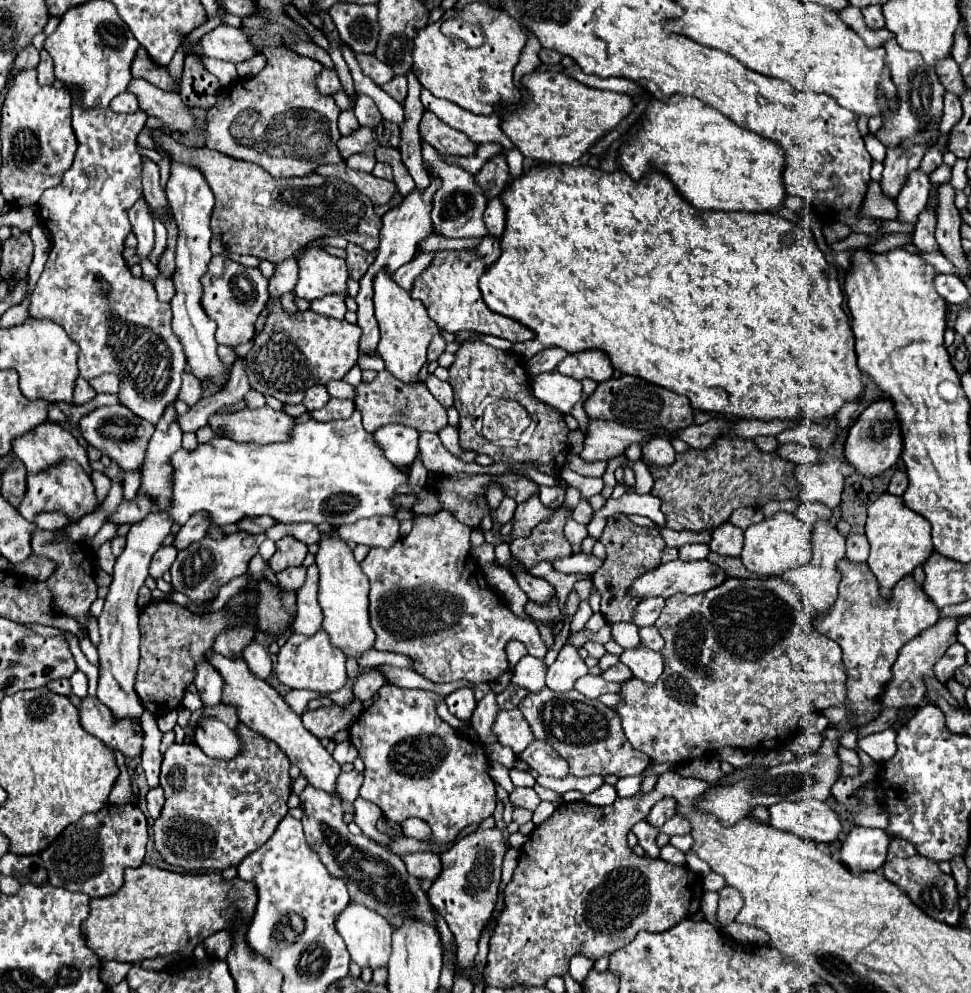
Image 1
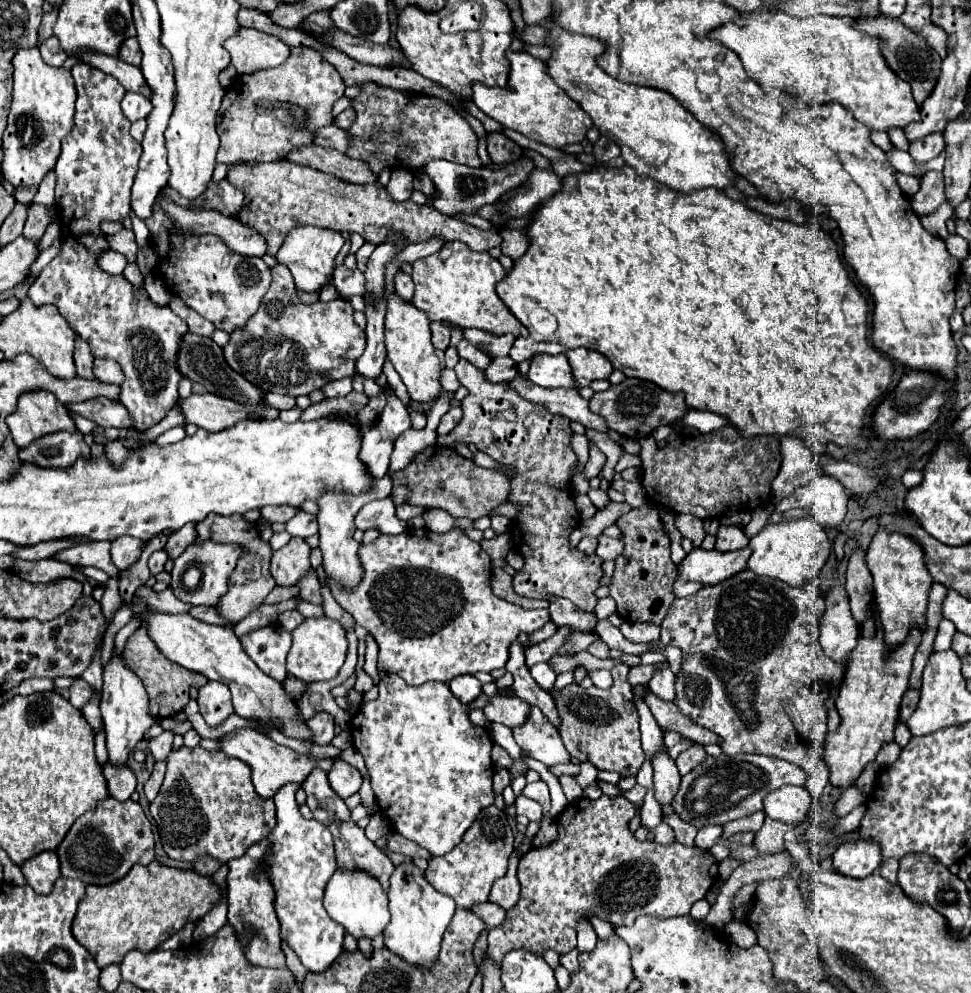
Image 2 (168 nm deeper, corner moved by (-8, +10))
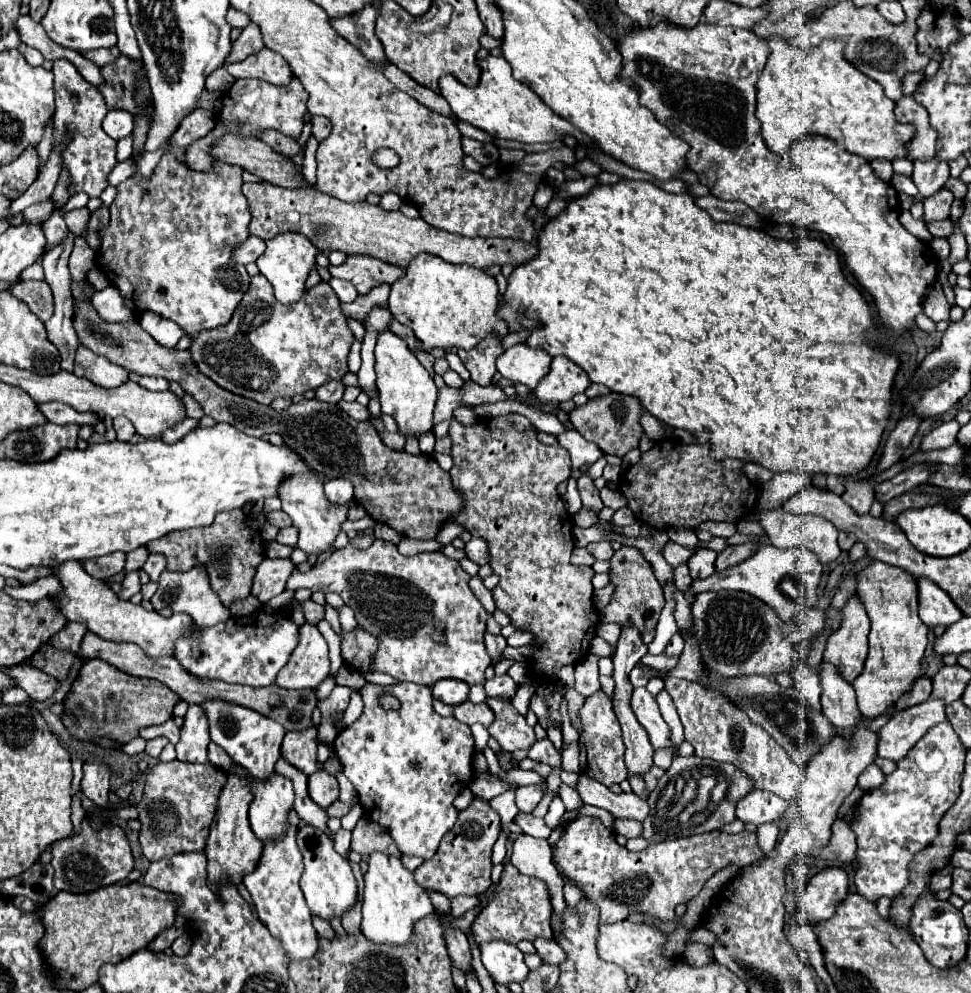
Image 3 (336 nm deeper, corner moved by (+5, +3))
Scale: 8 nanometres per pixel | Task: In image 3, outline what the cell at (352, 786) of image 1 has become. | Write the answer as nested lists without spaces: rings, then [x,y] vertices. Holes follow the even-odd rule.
[[[316,771],[308,777],[308,793],[320,807],[330,807],[338,799],[338,781],[328,771]]]

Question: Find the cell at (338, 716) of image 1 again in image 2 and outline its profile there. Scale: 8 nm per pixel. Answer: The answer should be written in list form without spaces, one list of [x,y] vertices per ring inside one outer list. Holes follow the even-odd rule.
[[[319,712],[311,720],[307,720],[307,728],[311,730],[313,744],[331,744],[333,736],[335,736],[333,716],[325,714],[325,712]]]

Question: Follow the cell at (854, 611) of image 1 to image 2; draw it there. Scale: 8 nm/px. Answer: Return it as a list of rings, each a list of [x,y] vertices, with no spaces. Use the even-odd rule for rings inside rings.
[[[871,604],[871,608],[873,608],[869,612],[871,618],[859,626],[857,648],[849,656],[849,664],[845,672],[847,676],[835,700],[835,708],[841,716],[841,724],[835,732],[827,732],[827,738],[825,738],[823,760],[829,768],[829,784],[837,788],[851,786],[859,778],[859,774],[865,770],[865,766],[875,760],[883,744],[893,740],[893,732],[899,722],[901,696],[909,688],[911,660],[923,636],[917,628],[913,628],[907,640],[895,650],[891,650],[889,656],[885,658],[883,628],[879,622],[879,614],[875,612],[875,604]]]

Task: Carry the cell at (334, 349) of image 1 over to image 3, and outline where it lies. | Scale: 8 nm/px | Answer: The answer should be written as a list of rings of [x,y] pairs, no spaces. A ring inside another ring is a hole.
[[[256,275],[234,311],[234,319],[214,331],[202,331],[190,347],[198,369],[220,387],[270,405],[276,397],[294,397],[348,373],[352,331],[340,311],[340,301],[326,281],[296,303],[280,303],[264,275]]]

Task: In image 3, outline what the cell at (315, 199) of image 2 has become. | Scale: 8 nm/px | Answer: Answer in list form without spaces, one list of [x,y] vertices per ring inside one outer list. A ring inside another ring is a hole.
[[[260,181],[260,183],[244,183],[242,193],[248,199],[252,221],[250,235],[260,239],[270,239],[278,233],[294,231],[306,235],[320,251],[344,251],[344,253],[360,253],[382,259],[390,265],[408,267],[408,263],[420,253],[438,255],[450,263],[466,263],[480,269],[490,265],[520,265],[536,255],[536,243],[526,243],[518,239],[484,239],[484,237],[460,237],[442,229],[432,227],[424,219],[410,219],[402,211],[384,211],[378,205],[370,205],[368,201],[346,203],[328,193],[316,191],[314,187],[300,189],[284,189],[280,185]]]

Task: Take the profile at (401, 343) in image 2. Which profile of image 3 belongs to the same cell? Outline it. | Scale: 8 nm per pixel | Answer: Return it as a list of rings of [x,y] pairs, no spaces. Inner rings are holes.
[[[384,331],[378,337],[376,349],[376,387],[380,391],[382,413],[392,415],[398,421],[398,427],[404,435],[420,435],[432,431],[432,411],[436,405],[438,389],[432,381],[432,375],[422,367],[416,355],[408,349],[406,341],[392,331]]]

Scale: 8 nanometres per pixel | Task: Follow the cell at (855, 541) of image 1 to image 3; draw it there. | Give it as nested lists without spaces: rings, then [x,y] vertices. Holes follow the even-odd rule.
[[[852,593],[842,607],[842,623],[838,631],[830,635],[824,651],[824,661],[832,661],[842,669],[842,677],[850,683],[862,673],[868,653],[868,629],[870,621],[864,603]]]

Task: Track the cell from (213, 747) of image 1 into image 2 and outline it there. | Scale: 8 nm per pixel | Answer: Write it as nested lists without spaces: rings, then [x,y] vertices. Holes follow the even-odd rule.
[[[241,728],[241,730],[235,730],[227,736],[223,736],[221,752],[225,752],[227,756],[239,758],[251,766],[251,782],[263,800],[273,798],[275,792],[279,792],[279,788],[283,788],[283,784],[303,784],[303,780],[309,776],[309,772],[317,766],[317,762],[313,758],[301,756],[301,754],[293,752],[291,748],[279,746],[269,736],[265,736],[257,730],[251,730],[251,728]]]

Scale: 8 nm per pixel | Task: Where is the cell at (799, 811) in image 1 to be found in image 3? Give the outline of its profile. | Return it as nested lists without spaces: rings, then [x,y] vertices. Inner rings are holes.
[[[762,789],[750,791],[744,799],[738,801],[736,805],[736,817],[744,823],[754,823],[754,825],[764,825],[764,823],[776,823],[788,809],[788,803]]]

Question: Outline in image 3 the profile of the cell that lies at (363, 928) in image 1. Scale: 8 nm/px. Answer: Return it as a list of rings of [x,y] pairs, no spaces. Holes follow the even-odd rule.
[[[304,825],[298,831],[298,845],[302,847],[302,855],[304,855],[304,875],[302,875],[302,891],[306,897],[306,903],[312,911],[312,915],[322,917],[326,921],[332,919],[340,919],[356,905],[358,901],[358,883],[356,877],[352,873],[352,867],[348,865],[348,861],[338,855],[334,851],[334,843],[330,837],[326,837],[322,831]]]

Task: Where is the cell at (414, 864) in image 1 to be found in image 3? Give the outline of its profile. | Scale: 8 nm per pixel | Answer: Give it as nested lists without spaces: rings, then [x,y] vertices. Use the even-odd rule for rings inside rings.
[[[362,817],[358,821],[358,825],[354,827],[350,847],[352,847],[352,851],[358,851],[360,855],[370,855],[374,851],[380,851],[386,855],[398,855],[400,857],[400,851],[396,849],[388,831],[378,827],[378,823],[374,823],[372,819],[366,819],[366,817]]]

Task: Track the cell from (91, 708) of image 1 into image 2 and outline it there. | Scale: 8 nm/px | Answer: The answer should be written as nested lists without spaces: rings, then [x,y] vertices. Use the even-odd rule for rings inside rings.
[[[77,678],[77,680],[69,686],[69,702],[71,702],[75,708],[83,708],[83,706],[89,702],[91,694],[93,694],[93,690],[91,690],[91,686],[89,686],[83,678]]]

